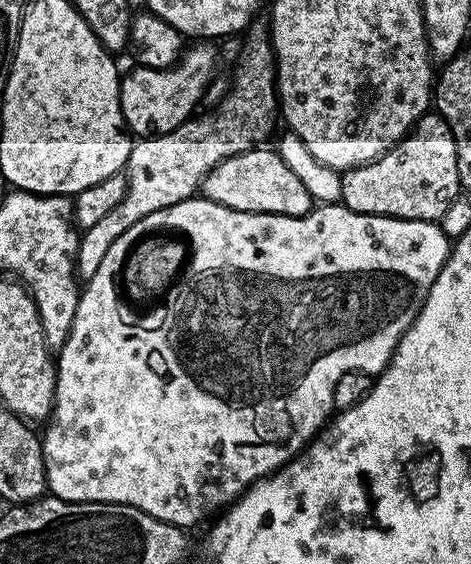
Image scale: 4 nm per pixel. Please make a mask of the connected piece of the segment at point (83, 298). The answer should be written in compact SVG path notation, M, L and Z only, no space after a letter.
M202 195L190 197L188 201L177 203L173 207L165 207L161 211L153 211L153 215L145 215L125 231L109 247L105 259L101 259L101 267L97 267L97 275L86 278L82 286L77 311L73 315L73 323L69 335L65 339L63 348L57 353L57 368L55 370L55 405L51 409L47 430L42 430L43 458L45 459L45 471L47 472L47 488L54 496L66 501L100 501L101 503L121 503L132 505L157 519L161 519L170 525L188 527L203 521L206 517L214 518L220 511L226 510L235 504L247 488L255 484L262 477L276 473L284 465L298 457L304 449L310 445L316 433L327 424L332 416L335 404L333 403L333 387L337 387L337 379L349 371L361 371L378 375L391 361L395 354L395 348L405 335L408 327L415 322L441 267L447 261L449 252L449 239L443 234L442 228L433 221L406 221L396 217L378 217L368 213L358 213L347 208L342 203L320 204L312 208L304 217L286 217L285 215L273 215L272 213L246 213L245 211L233 211L221 203L213 203Z

